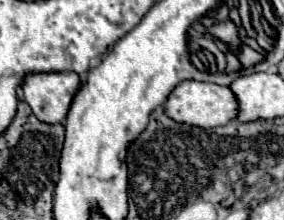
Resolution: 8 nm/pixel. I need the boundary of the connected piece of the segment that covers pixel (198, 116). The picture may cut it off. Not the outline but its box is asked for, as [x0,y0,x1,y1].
[166,81,238,129]

